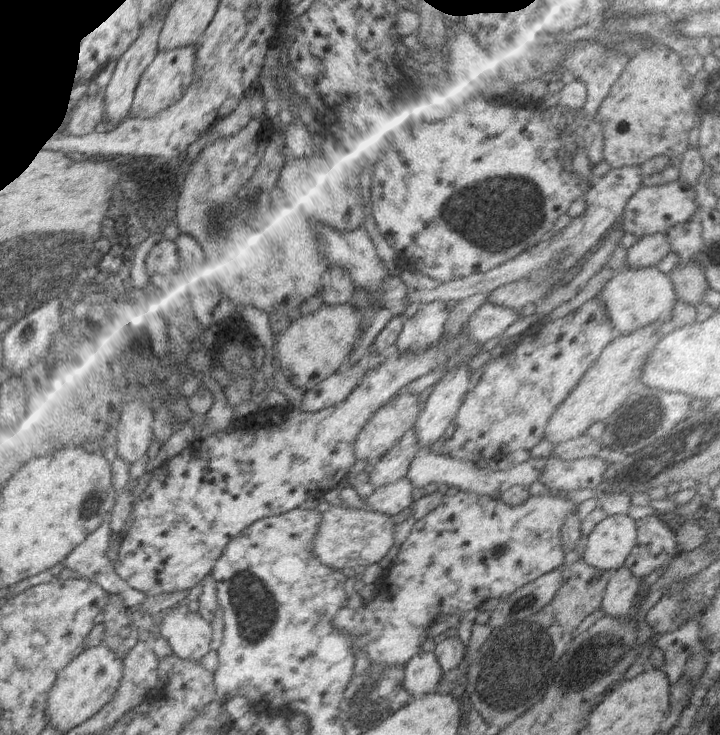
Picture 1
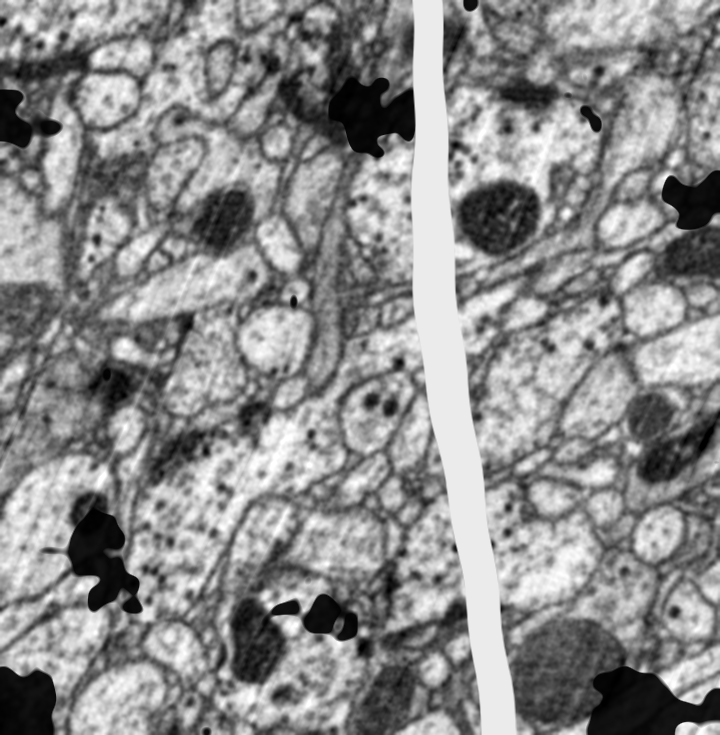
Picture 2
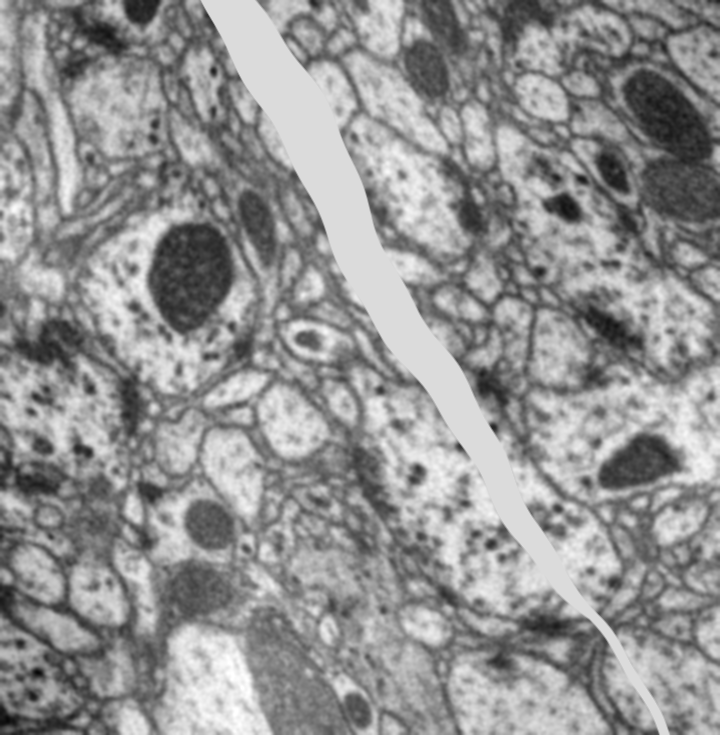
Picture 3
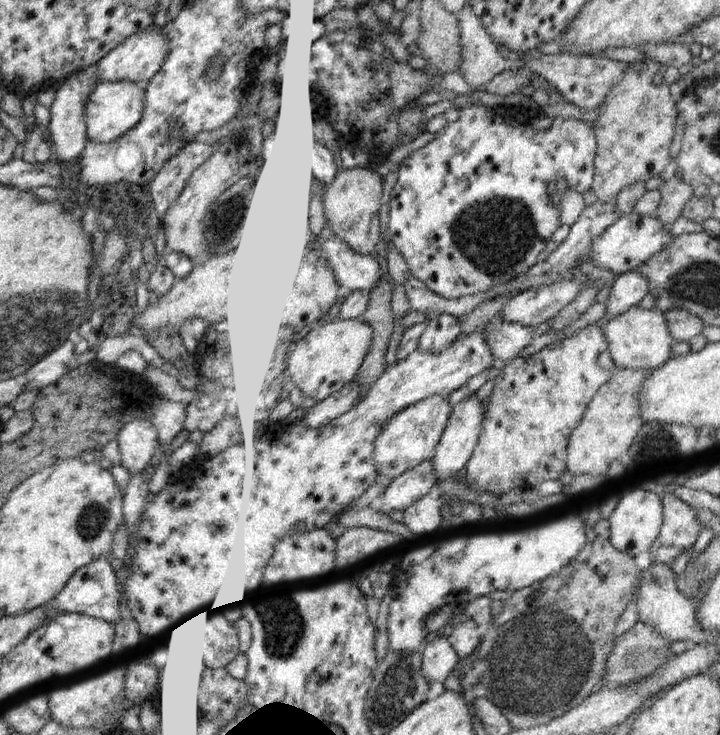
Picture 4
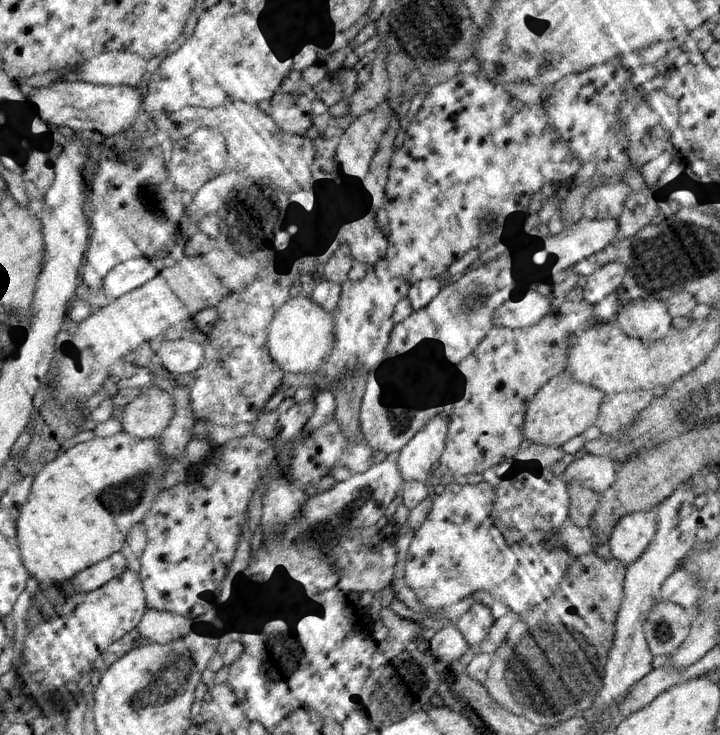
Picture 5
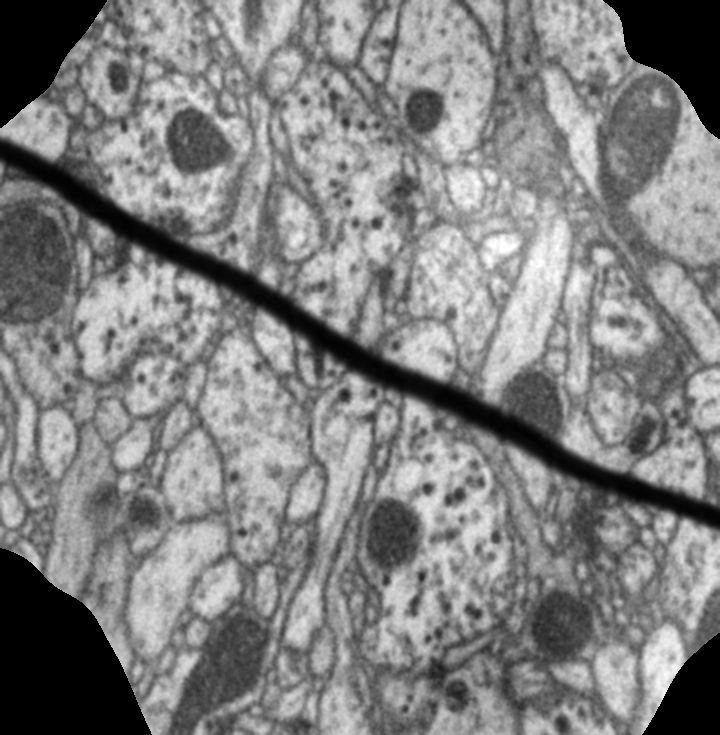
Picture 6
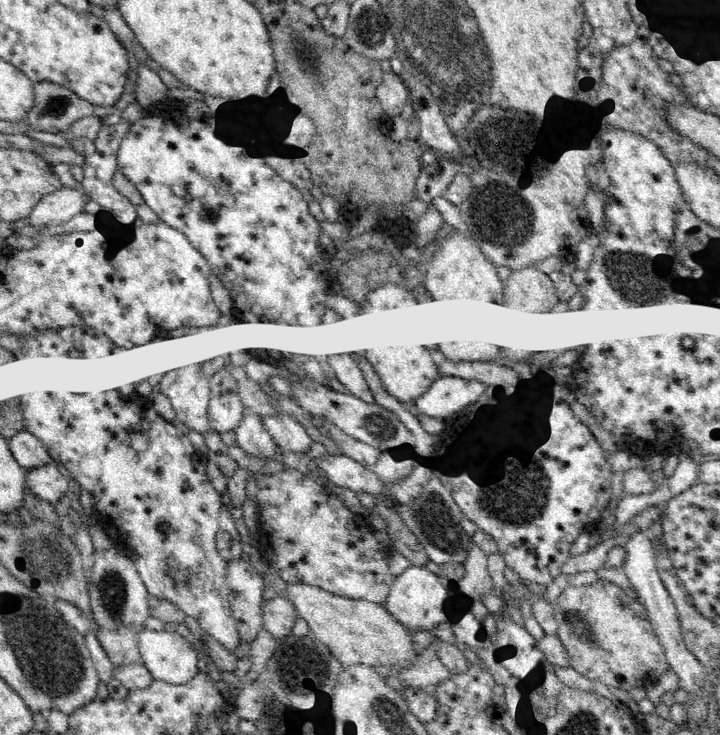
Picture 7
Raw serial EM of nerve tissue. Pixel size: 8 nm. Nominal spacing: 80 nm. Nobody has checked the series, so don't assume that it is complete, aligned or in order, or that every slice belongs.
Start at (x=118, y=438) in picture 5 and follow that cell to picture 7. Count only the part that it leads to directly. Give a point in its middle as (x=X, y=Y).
(x=211, y=40)

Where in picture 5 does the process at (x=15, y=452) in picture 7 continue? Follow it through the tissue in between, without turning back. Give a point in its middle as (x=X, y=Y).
(x=448, y=647)

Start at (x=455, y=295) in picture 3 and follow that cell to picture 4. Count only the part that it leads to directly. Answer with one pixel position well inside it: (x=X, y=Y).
(x=405, y=489)

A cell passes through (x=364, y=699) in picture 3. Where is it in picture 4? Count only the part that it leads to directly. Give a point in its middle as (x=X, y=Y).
(x=50, y=370)

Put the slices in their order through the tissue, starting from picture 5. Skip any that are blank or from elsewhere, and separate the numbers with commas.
5, 6, 2, 4, 1, 3, 7

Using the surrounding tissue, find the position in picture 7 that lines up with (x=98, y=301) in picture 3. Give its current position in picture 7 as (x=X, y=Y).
(x=598, y=469)

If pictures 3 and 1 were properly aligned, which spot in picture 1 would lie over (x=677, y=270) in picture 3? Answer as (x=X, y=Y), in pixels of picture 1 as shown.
(x=435, y=644)

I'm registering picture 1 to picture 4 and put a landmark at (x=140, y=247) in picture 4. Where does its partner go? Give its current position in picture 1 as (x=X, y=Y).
(x=151, y=214)

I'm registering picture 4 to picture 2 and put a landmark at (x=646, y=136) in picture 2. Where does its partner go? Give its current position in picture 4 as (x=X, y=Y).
(x=638, y=152)

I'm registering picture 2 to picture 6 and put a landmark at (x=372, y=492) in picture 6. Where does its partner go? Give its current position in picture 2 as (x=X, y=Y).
(x=491, y=262)

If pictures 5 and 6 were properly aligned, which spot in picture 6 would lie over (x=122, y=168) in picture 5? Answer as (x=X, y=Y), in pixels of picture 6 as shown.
(x=663, y=355)

